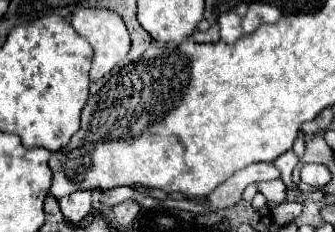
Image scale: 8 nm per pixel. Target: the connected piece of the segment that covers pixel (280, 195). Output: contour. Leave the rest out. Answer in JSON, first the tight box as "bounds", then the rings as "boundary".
{"bounds":[258,180,286,204],"boundary":[[[268,180],[268,182],[260,182],[258,191],[262,193],[267,201],[280,204],[286,202],[286,186],[282,180]]]}

